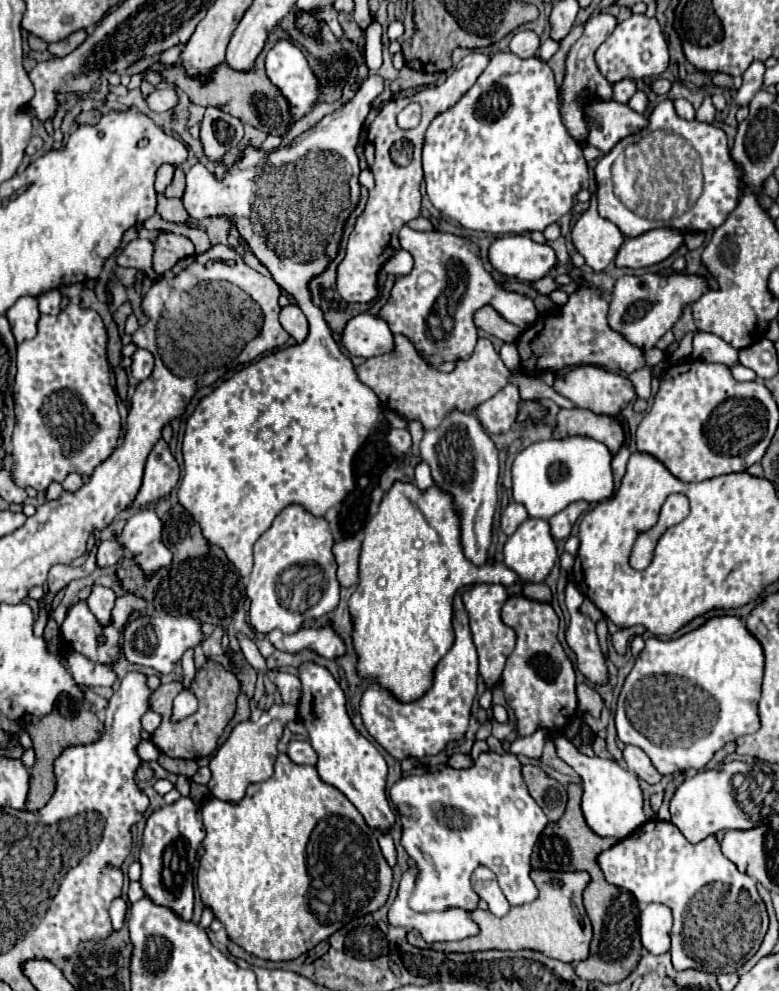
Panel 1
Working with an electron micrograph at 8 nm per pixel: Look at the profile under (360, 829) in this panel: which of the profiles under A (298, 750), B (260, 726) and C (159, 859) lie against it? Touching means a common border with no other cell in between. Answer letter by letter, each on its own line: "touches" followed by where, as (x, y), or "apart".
A: touches (297, 763)
B: touches (258, 781)
C: touches (202, 824)

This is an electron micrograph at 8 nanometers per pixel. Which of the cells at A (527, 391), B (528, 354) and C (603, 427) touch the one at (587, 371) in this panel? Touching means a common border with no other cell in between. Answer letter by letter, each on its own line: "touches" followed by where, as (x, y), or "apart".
A: touches (564, 396)
B: touches (601, 367)
C: touches (591, 410)

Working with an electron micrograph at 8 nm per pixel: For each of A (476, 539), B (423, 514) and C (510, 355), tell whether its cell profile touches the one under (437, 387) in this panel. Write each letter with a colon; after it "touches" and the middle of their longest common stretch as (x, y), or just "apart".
A: touches (446, 415)
B: apart
C: touches (503, 361)

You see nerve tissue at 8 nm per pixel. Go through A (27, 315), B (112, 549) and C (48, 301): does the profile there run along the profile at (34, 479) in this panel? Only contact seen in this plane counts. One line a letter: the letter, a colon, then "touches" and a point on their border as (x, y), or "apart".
A: touches (36, 331)
B: apart
C: touches (53, 314)

